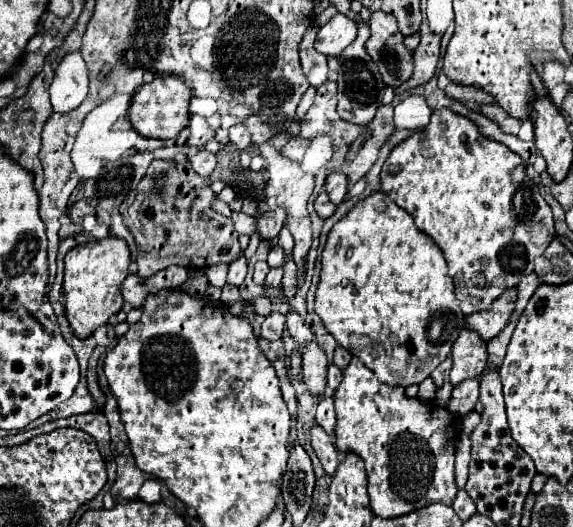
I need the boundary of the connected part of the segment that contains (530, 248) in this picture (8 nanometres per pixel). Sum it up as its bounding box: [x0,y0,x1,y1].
[382,107,556,315]

